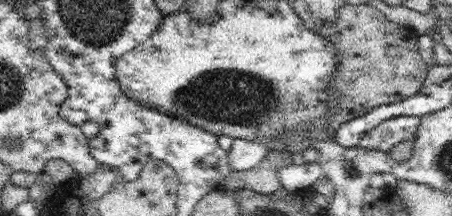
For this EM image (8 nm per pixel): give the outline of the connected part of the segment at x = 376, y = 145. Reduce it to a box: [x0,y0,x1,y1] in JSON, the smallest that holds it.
[359,115,420,153]

